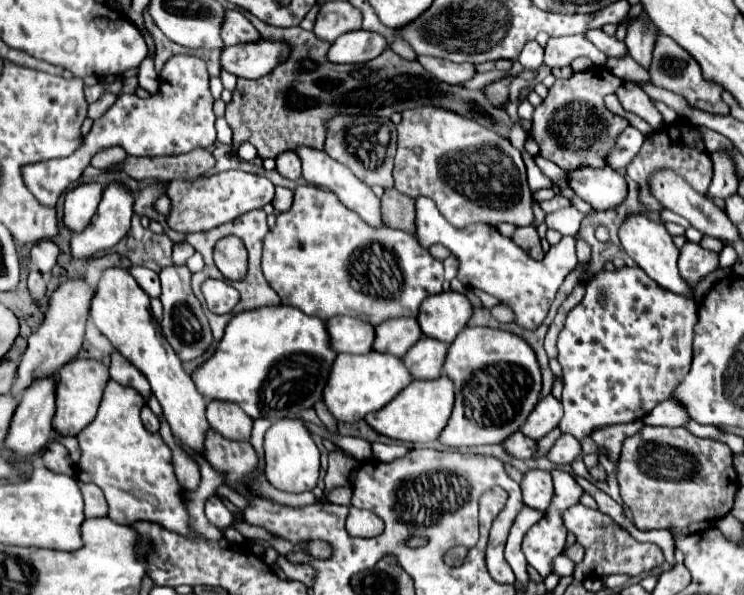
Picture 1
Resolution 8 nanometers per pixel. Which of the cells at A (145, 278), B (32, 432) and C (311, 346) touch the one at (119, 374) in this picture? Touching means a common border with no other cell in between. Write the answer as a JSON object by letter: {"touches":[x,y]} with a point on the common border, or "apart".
{"A":"apart","B":"apart","C":"apart"}

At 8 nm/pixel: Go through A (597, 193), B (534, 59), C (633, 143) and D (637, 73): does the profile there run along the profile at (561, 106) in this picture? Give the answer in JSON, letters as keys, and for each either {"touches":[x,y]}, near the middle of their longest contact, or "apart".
{"A":{"touches":[589,166]},"B":"apart","C":{"touches":[614,144]},"D":{"touches":[614,73]}}

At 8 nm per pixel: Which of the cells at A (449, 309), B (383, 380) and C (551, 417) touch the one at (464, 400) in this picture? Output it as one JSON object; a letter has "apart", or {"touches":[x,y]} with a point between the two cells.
{"A":{"touches":[457,335]},"B":"apart","C":{"touches":[528,415]}}

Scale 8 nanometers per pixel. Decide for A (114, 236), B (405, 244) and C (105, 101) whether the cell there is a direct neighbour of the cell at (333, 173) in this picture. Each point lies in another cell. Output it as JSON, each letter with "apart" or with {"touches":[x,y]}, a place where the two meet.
{"A":"apart","B":{"touches":[344,204]},"C":"apart"}

